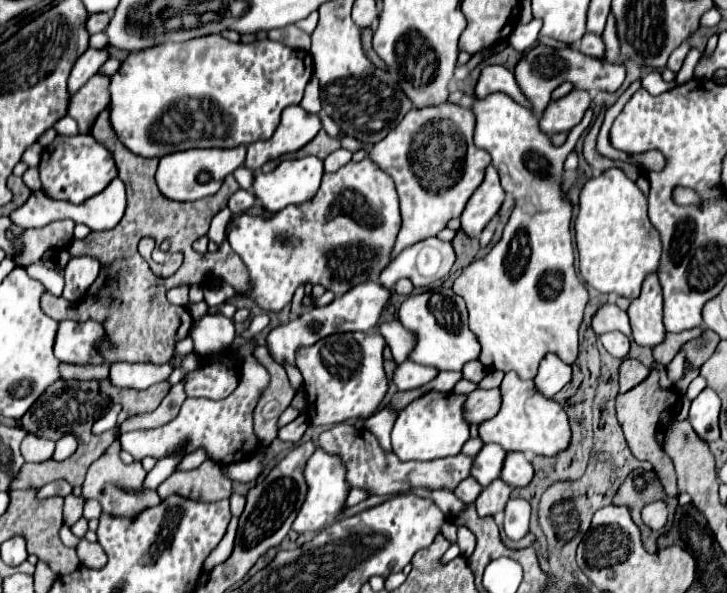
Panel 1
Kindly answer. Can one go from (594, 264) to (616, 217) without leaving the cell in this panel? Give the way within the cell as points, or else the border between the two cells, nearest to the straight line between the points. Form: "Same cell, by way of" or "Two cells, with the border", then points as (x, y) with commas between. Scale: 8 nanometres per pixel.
Same cell, by way of (612, 240)

